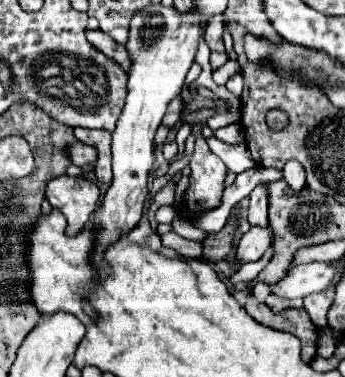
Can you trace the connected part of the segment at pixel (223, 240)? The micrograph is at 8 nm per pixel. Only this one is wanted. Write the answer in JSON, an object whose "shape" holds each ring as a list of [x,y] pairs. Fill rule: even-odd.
{"shape":[[[229,220],[227,226],[225,226],[221,232],[209,234],[209,236],[205,238],[205,242],[203,242],[203,256],[205,256],[209,262],[217,262],[217,260],[225,258],[225,256],[231,252],[235,228],[237,228],[237,220]]]}

